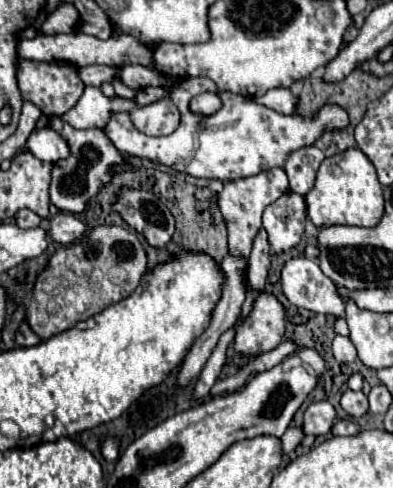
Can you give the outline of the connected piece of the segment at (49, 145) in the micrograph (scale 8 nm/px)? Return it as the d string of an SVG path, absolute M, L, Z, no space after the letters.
M50 125L42 127L42 131L32 133L26 141L26 149L32 151L38 159L50 161L50 163L70 157L70 145Z

